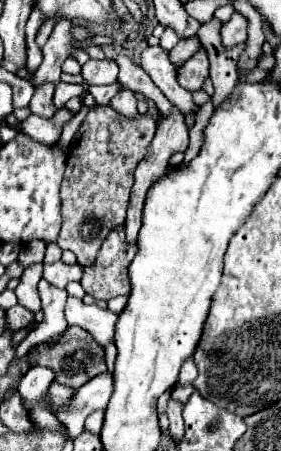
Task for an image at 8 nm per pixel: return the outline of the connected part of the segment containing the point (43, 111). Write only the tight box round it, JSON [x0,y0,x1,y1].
[29,85,57,117]

